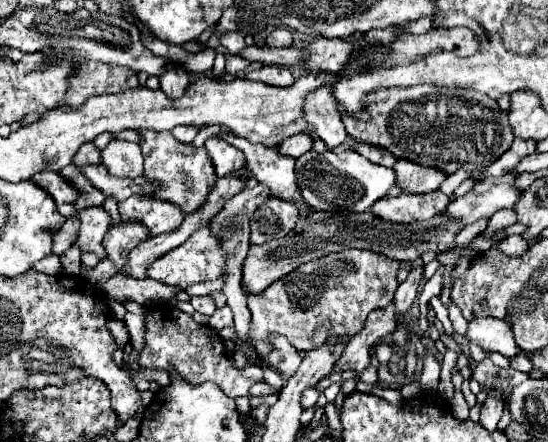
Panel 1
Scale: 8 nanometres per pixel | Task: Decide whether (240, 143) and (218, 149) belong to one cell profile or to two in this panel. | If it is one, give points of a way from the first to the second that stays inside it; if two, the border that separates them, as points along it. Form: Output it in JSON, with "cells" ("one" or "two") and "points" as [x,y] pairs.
{"cells":"two","points":[[203,144],[212,137],[226,140],[229,144],[244,152],[246,167]]}

